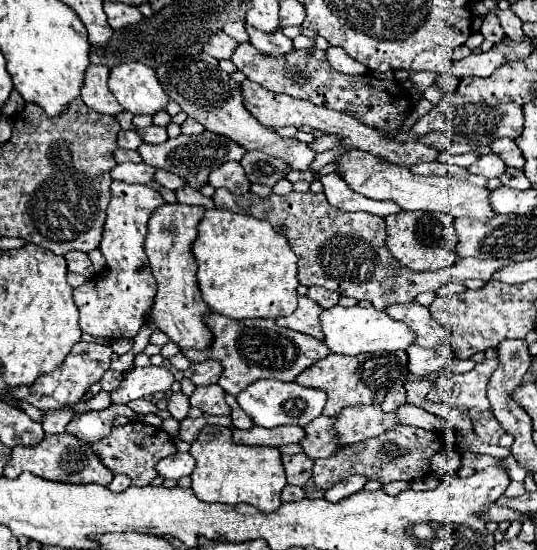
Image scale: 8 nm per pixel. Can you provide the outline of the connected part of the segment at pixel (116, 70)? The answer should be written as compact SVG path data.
M128 61L112 67L108 85L118 103L134 115L138 113L154 115L166 109L170 101L156 79L156 71L144 63Z

